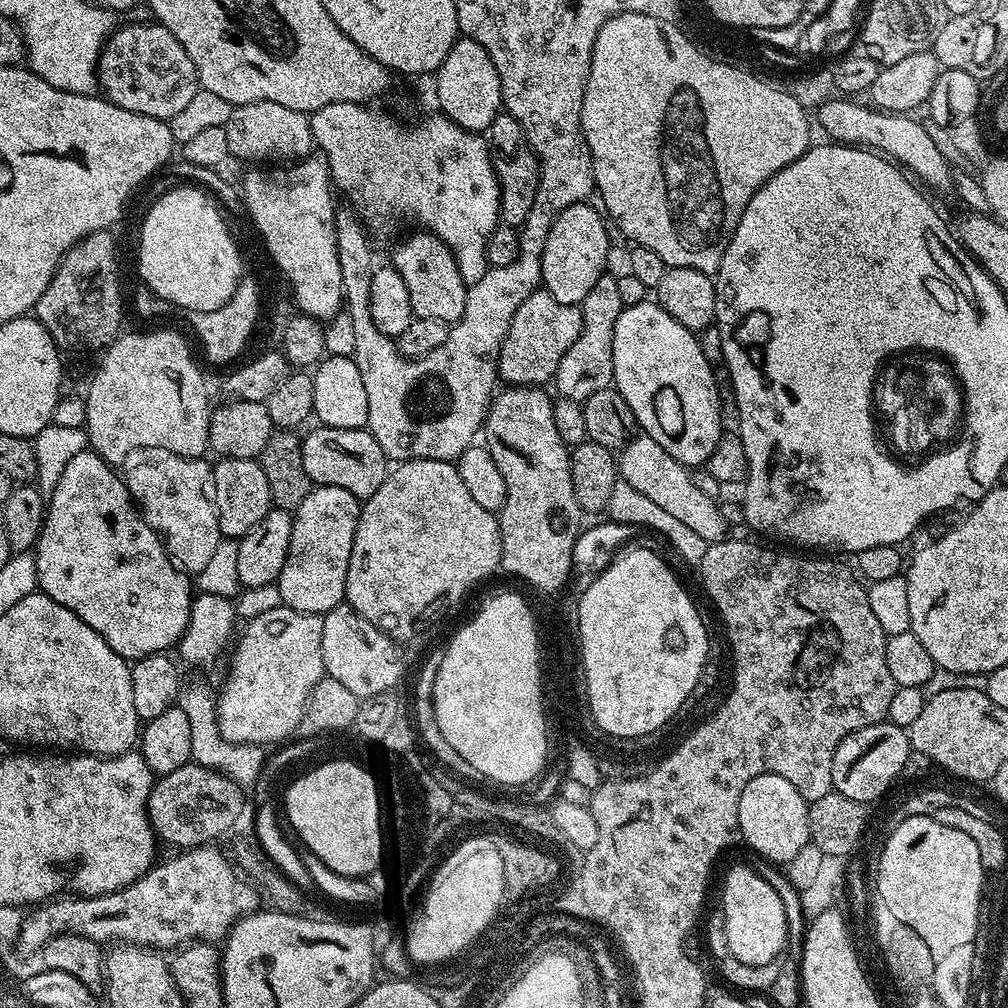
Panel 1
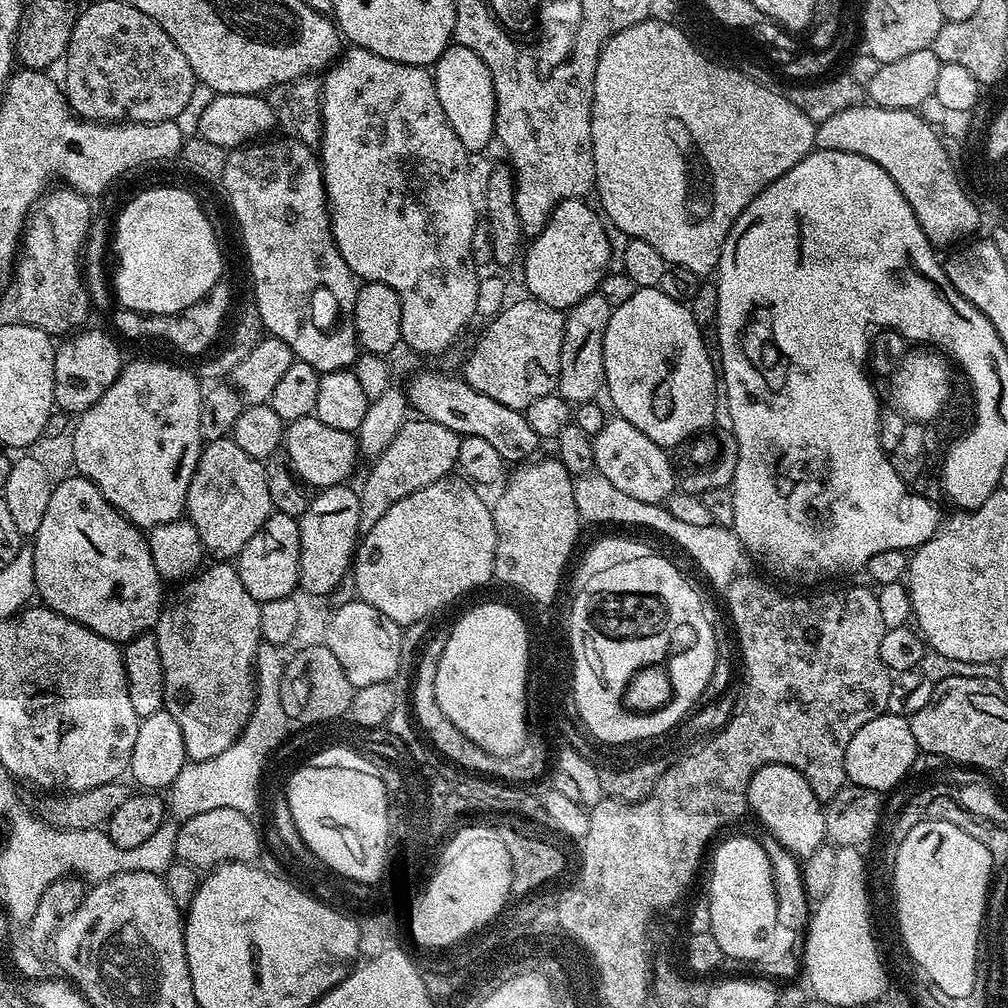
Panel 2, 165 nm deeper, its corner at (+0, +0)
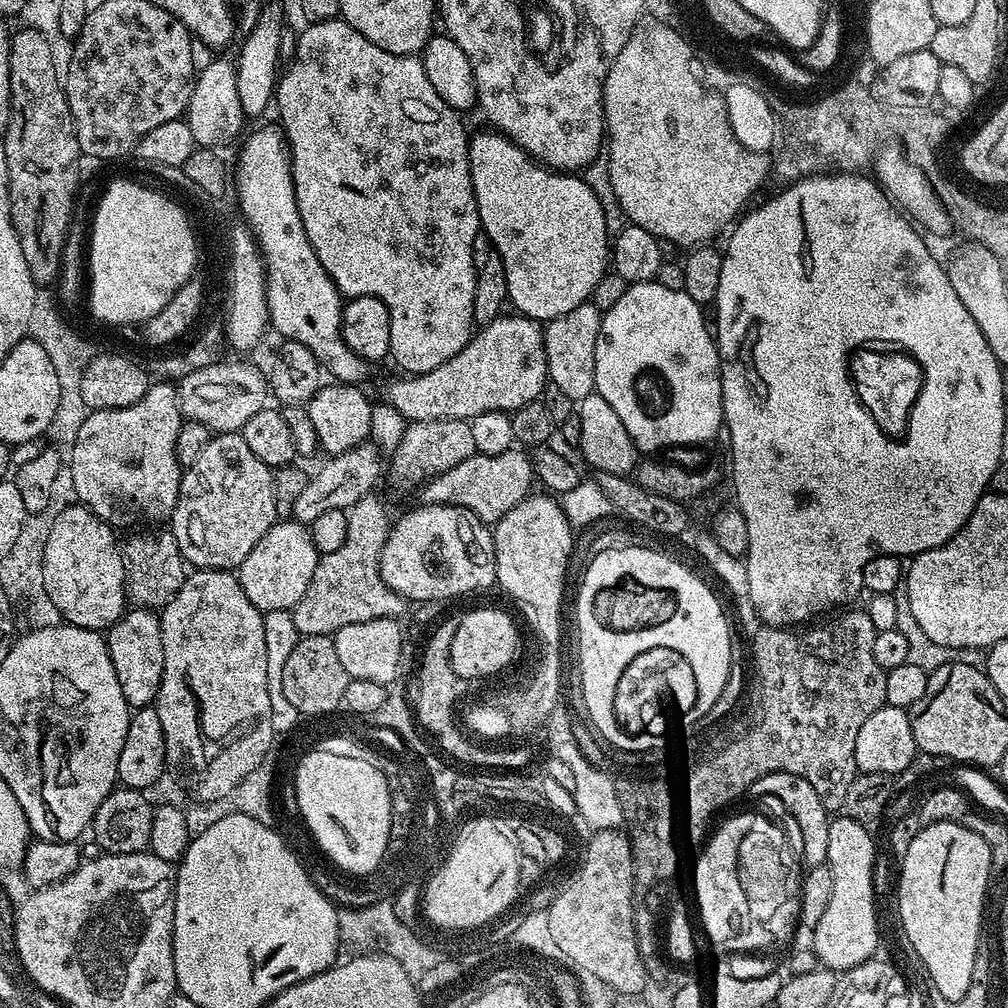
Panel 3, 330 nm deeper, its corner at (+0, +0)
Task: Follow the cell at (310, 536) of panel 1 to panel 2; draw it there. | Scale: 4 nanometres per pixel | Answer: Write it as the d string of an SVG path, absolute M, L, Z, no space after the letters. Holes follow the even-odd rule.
M341 486L339 488L326 488L317 491L308 501L308 509L304 515L299 517L300 521L300 582L299 587L305 588L312 596L324 596L332 592L344 576L349 575L354 563L358 537L361 535L360 524L360 497L357 489L352 486Z

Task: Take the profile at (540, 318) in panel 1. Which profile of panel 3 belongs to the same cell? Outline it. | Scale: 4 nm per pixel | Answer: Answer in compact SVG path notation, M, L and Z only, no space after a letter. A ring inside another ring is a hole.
M501 314L490 323L483 325L469 340L467 346L458 350L450 362L442 362L434 370L426 374L401 375L401 380L392 380L384 388L383 403L398 410L398 414L407 422L428 419L460 419L473 420L478 414L487 412L517 412L522 406L541 399L546 385L549 383L546 366L546 346L544 330L537 321L529 316L519 314Z

